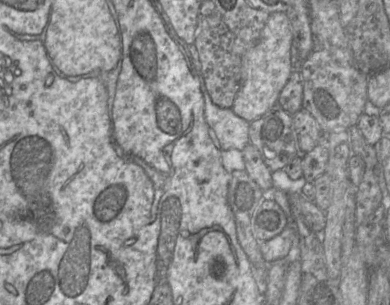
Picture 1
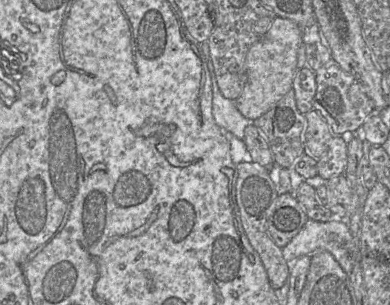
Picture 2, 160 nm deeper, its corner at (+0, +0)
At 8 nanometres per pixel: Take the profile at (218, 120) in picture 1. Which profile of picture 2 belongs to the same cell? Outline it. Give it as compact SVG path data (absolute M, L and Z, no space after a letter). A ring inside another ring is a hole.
M212 68L211 80L212 113L215 123L222 131L231 135L231 137L243 140L245 129L251 122L240 113L235 105L235 101L226 99L221 94Z

